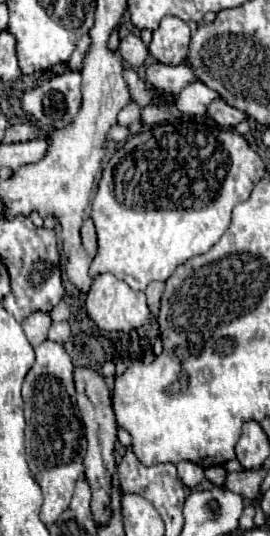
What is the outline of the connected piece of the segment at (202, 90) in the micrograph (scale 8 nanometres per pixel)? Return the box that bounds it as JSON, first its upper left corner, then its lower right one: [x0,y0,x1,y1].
[176,82,220,116]

